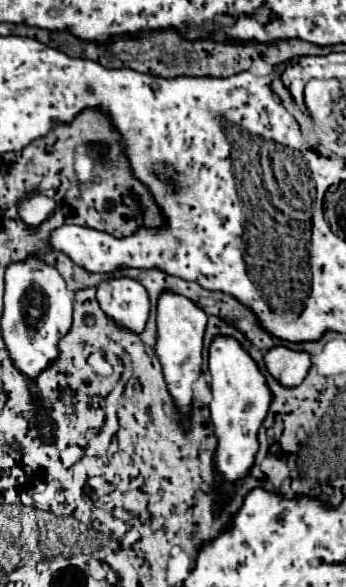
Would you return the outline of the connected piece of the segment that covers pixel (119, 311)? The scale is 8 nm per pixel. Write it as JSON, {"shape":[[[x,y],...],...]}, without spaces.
{"shape":[[[130,278],[106,280],[98,286],[96,298],[102,312],[112,318],[112,322],[134,334],[142,334],[150,314],[150,300],[142,284]]]}

